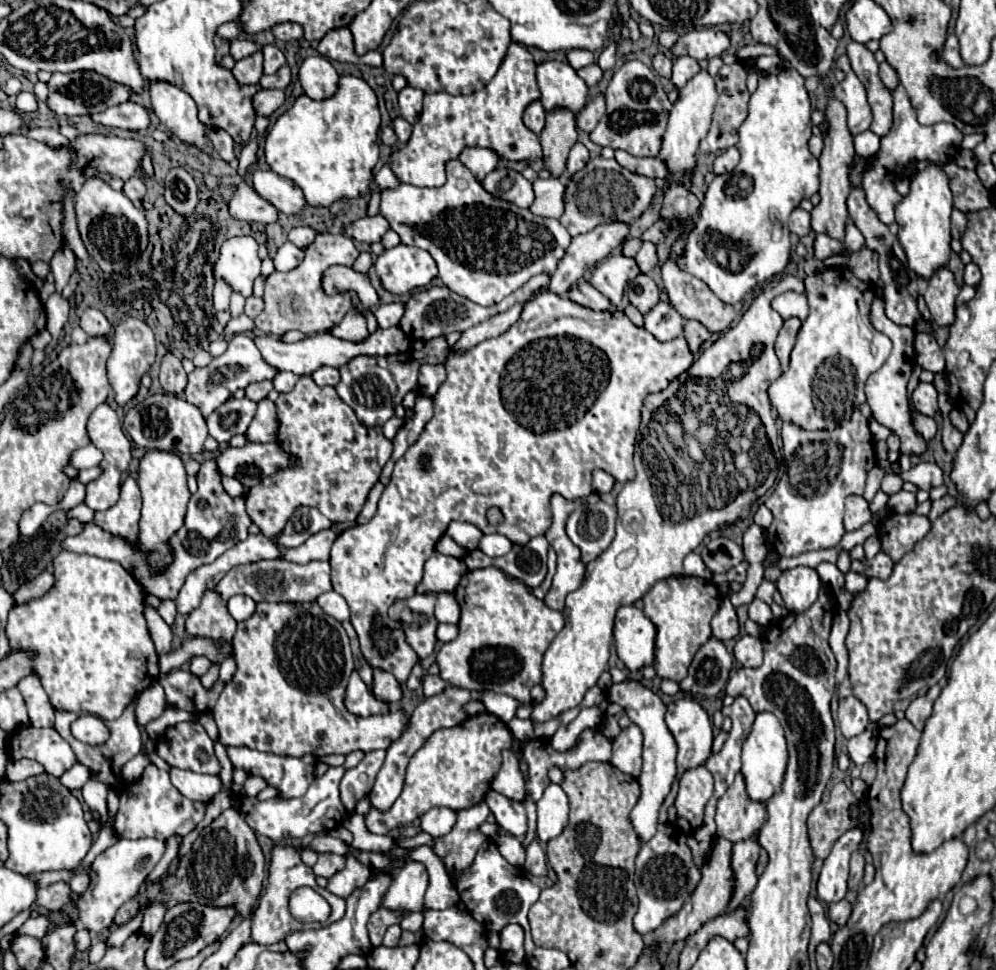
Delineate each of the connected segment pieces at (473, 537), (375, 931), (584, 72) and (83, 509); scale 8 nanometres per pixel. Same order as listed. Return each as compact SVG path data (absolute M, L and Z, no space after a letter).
M453 521L447 529L447 535L451 535L459 545L463 545L467 551L473 551L479 547L479 541L483 537L481 529L475 527L473 523L459 523L459 521Z
M379 907L379 909L371 915L371 919L369 919L369 923L367 923L369 937L371 937L371 945L373 945L373 947L379 947L379 945L383 943L383 935L385 935L387 927L393 925L393 923L401 923L403 917L405 917L405 911L389 911L389 909L385 909L385 907Z
M593 63L593 65L589 65L589 67L579 69L579 71L577 71L577 75L579 75L587 85L595 85L595 83L601 79L603 71L599 69L599 65L597 65L597 63Z
M83 502L68 511L67 516L70 519L75 518L87 523L92 521L94 514L95 512Z

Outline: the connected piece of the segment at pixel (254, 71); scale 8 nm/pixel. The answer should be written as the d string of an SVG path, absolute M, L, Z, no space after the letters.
M255 51L253 55L241 59L235 63L235 67L231 69L235 79L241 85L249 85L249 83L257 83L263 75L263 51Z

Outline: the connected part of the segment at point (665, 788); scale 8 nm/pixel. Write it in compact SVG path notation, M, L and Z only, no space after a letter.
M613 683L613 687L607 693L607 699L611 703L619 703L629 719L641 727L645 743L643 743L643 773L639 775L639 785L641 785L641 797L635 805L635 809L631 811L631 823L637 831L637 835L641 837L641 841L649 841L655 833L657 833L657 817L659 817L659 809L671 789L671 783L675 781L677 769L675 769L675 757L677 757L677 743L671 735L671 731L665 725L665 705L661 703L661 699L651 693L647 687L643 687L641 683Z

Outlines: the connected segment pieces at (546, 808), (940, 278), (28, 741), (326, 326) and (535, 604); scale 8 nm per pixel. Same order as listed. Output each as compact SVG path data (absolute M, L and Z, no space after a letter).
M551 783L545 789L543 797L537 801L537 837L541 843L547 843L563 831L567 813L569 805L565 791L559 785Z
M941 267L929 277L929 287L925 291L925 301L931 311L931 317L939 325L951 325L955 319L955 297L959 287L949 269Z
M23 727L9 735L7 755L13 761L23 757L35 759L53 777L61 777L63 771L67 771L77 761L71 745L55 729L35 727Z
M317 235L317 239L305 247L305 259L301 261L299 267L287 273L273 271L267 277L265 285L265 309L261 315L255 317L255 327L267 335L281 337L285 331L297 329L305 335L315 335L315 333L325 333L337 327L345 313L351 309L351 295L347 291L339 291L335 295L327 295L323 291L323 277L325 271L331 265L345 265L353 267L359 251L355 249L351 237L347 235Z
M489 567L485 571L469 571L461 579L455 597L461 605L459 635L445 643L437 653L441 677L456 687L469 690L493 689L525 703L516 717L530 718L533 703L530 691L543 679L543 653L555 635L563 629L565 617L561 611L549 609L541 599L529 595L529 587L521 581L511 581L501 571Z

